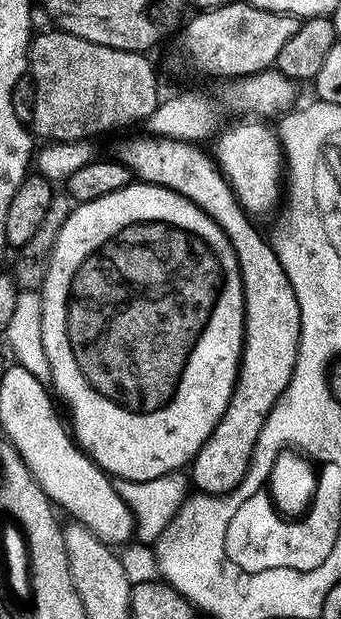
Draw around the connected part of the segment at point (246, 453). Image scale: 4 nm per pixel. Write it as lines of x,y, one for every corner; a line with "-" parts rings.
142,133
139,139
130,139
116,152
117,158
131,173
143,183
155,183
157,187
167,187
178,195
192,201
228,237
232,249
238,258
240,281
242,282
242,300
244,301
244,329
242,330
242,360
238,362
238,379
232,389
232,397
206,444
198,450
192,460
194,467
194,483
204,495
226,495
244,481
250,468
250,462
256,449
256,441
264,429
264,421
268,413
282,399
284,389
294,372
300,341
300,305
296,301
296,293
288,281
288,273
284,273
284,265
280,265
280,257
274,251
274,244
254,228
251,216
240,205
237,193
231,189
230,180
222,174
215,156
201,151
199,144
185,139
163,139
160,135

